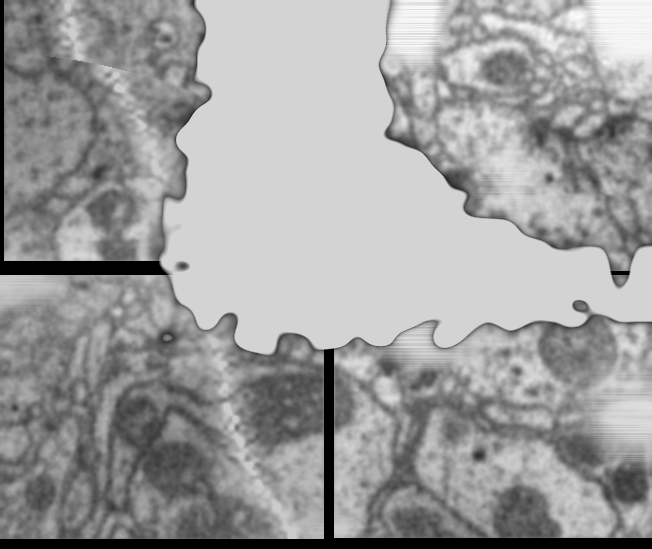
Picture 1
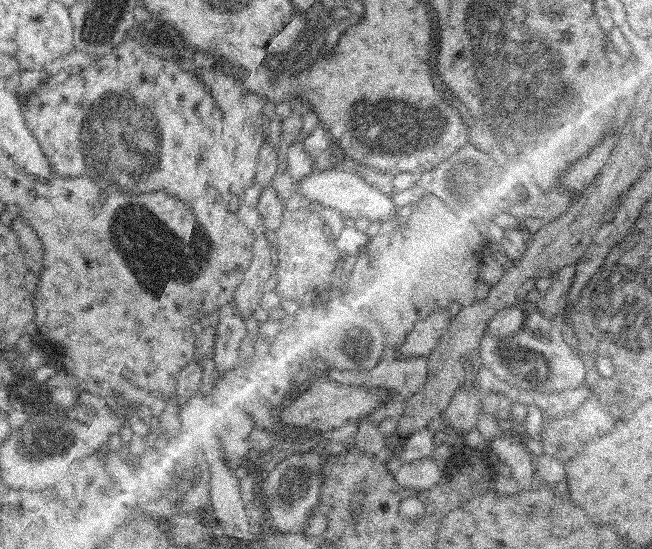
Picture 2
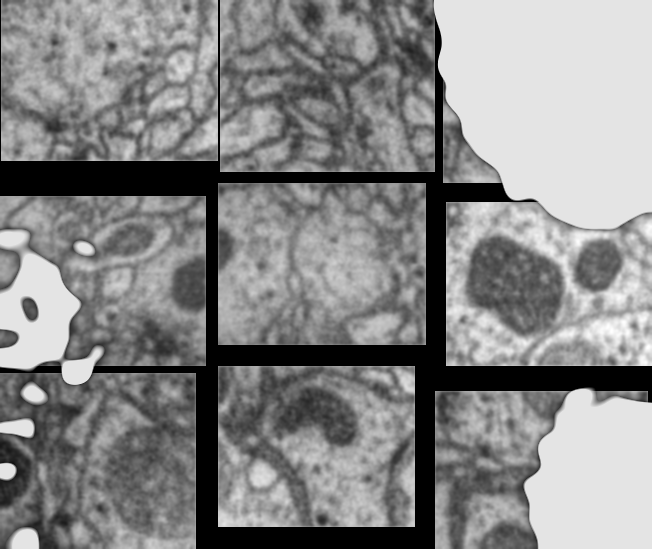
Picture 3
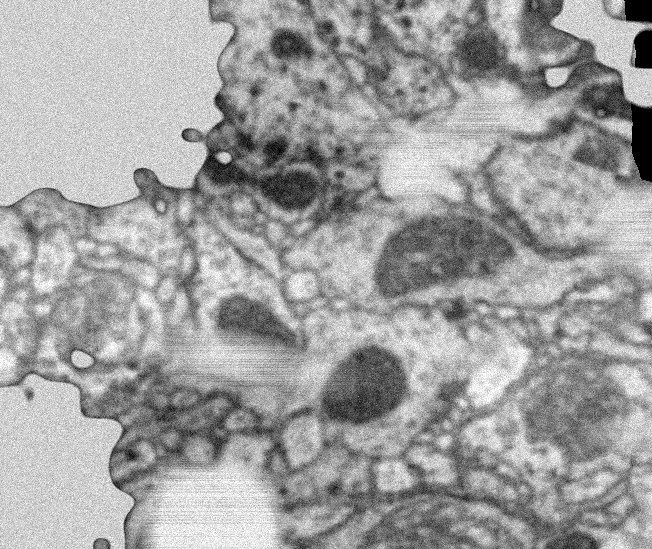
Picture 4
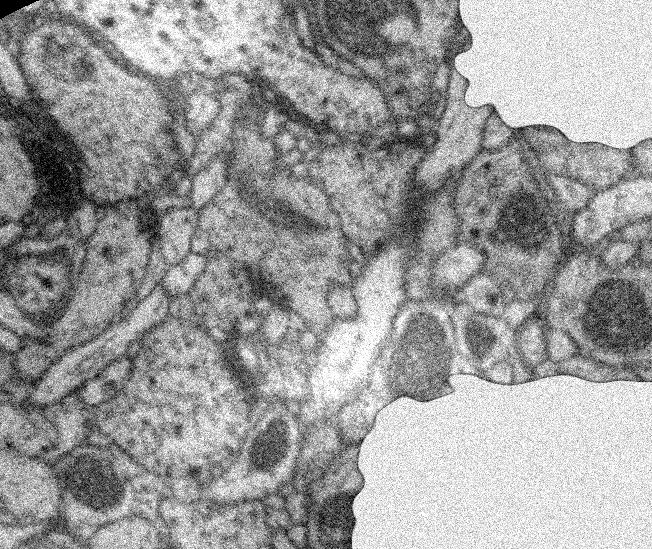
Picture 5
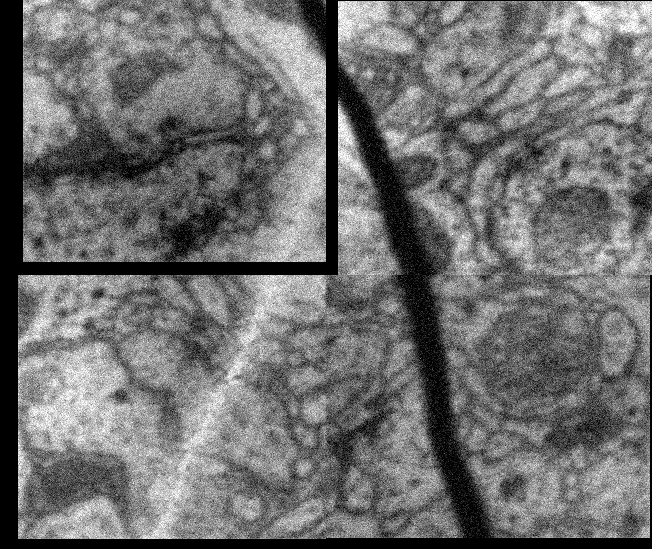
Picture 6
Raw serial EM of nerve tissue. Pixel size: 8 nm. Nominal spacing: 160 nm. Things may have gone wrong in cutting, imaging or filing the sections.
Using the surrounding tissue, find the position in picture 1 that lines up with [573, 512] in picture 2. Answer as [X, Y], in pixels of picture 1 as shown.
[67, 95]

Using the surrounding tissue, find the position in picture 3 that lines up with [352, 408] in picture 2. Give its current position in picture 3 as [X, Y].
[262, 116]

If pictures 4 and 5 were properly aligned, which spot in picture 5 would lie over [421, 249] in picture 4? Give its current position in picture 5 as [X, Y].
[265, 206]

